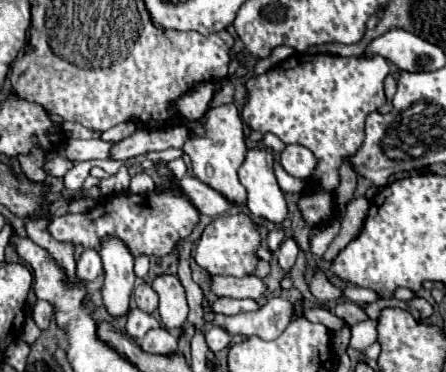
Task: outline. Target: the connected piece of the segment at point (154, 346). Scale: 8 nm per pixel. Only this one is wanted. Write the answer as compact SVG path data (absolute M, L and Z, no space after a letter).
M165 328L149 330L149 334L145 334L145 338L139 344L149 354L169 356L169 354L177 352L177 338L169 330L165 330Z

